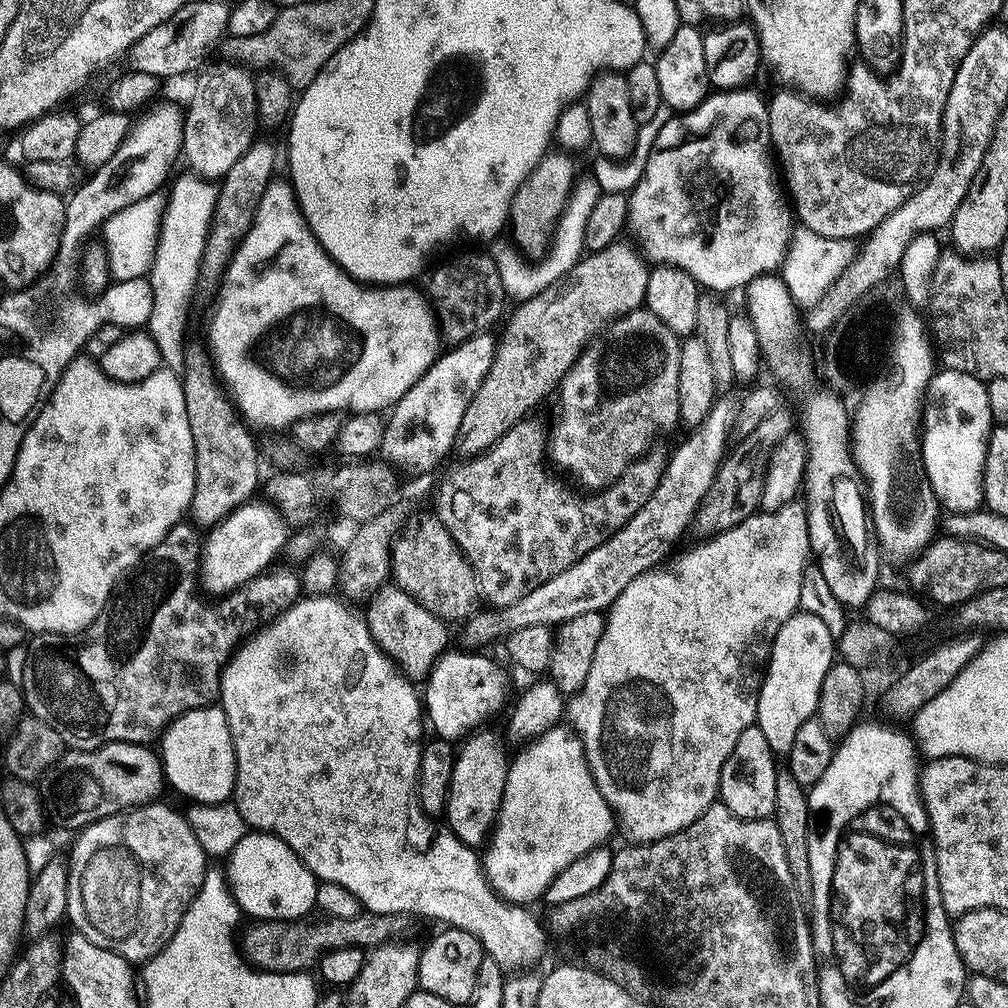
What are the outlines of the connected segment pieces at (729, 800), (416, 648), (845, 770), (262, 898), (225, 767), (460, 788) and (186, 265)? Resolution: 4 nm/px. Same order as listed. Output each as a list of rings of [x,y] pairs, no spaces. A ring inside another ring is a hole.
[[[757,726],[742,730],[738,734],[738,742],[734,750],[730,750],[730,758],[726,758],[726,766],[722,766],[719,799],[743,820],[766,820],[774,810],[774,790],[776,789],[777,757],[762,730]]]
[[[381,586],[367,601],[366,619],[370,634],[396,667],[413,682],[420,682],[431,672],[433,663],[449,647],[449,625],[439,620],[426,606],[422,606],[406,590],[395,586]]]
[[[858,722],[850,731],[844,735],[843,740],[835,745],[832,753],[832,761],[830,766],[826,766],[826,774],[822,774],[822,778],[818,778],[818,782],[807,789],[808,805],[810,806],[810,814],[812,815],[812,834],[810,836],[810,864],[816,864],[816,856],[820,856],[820,852],[816,852],[816,848],[820,848],[820,844],[832,844],[832,848],[848,848],[848,843],[857,836],[865,839],[878,840],[884,843],[888,840],[889,845],[907,846],[912,848],[912,824],[916,824],[916,828],[920,828],[920,832],[930,832],[928,824],[928,814],[924,809],[924,799],[920,796],[920,776],[922,773],[921,765],[916,765],[916,754],[918,756],[918,744],[911,735],[908,736],[900,728],[887,728],[884,724],[864,724]]]
[[[245,831],[243,838],[227,857],[228,886],[232,897],[245,917],[257,916],[260,922],[299,921],[316,908],[316,875],[282,842],[270,832]]]
[[[205,706],[182,713],[180,717],[164,728],[159,742],[158,757],[167,787],[171,791],[180,793],[185,801],[198,804],[223,804],[235,793],[236,755],[230,726],[223,707]]]
[[[473,731],[459,745],[460,753],[455,753],[452,761],[452,779],[448,782],[446,793],[448,824],[453,832],[451,835],[473,850],[479,849],[479,844],[481,847],[496,827],[496,815],[500,812],[510,763],[510,752],[504,749],[505,737],[500,737],[496,732],[484,731]]]
[[[187,174],[171,181],[166,192],[164,209],[160,214],[156,235],[156,252],[146,277],[152,287],[150,318],[146,325],[148,335],[154,338],[163,367],[179,373],[185,367],[184,344],[180,341],[180,319],[188,310],[188,299],[196,288],[196,279],[202,276],[204,247],[212,229],[212,216],[216,213],[218,188],[203,176]]]

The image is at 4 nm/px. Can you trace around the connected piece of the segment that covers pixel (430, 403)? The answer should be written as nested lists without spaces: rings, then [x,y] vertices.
[[[477,334],[449,347],[445,356],[437,355],[426,374],[392,405],[379,455],[388,456],[384,458],[393,465],[414,468],[418,474],[431,473],[435,464],[442,463],[448,451],[457,447],[462,418],[495,361],[497,345],[496,336]]]

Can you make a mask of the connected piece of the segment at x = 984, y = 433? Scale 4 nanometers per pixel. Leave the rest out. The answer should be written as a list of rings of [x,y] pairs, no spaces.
[[[949,368],[937,371],[926,389],[926,403],[922,408],[920,458],[941,509],[948,514],[975,512],[984,504],[984,463],[988,453],[988,438],[994,427],[990,402],[986,399],[987,389],[985,381]]]

